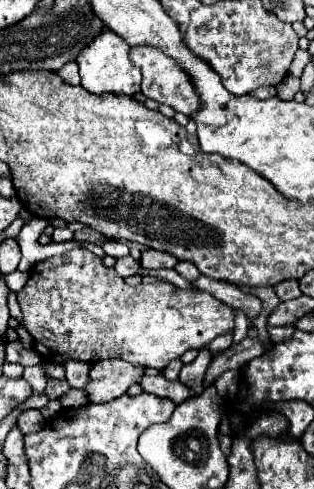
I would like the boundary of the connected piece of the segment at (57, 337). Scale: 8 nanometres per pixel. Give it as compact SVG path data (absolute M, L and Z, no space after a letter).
M75 247L65 255L49 257L29 271L29 281L17 293L21 307L21 325L35 339L35 349L47 363L65 363L67 359L81 359L85 363L101 359L125 359L133 365L147 365L163 369L169 361L179 359L189 349L201 349L215 337L235 329L235 309L215 299L207 291L177 289L173 283L159 279L157 283L127 285L113 269L107 269L97 255Z

